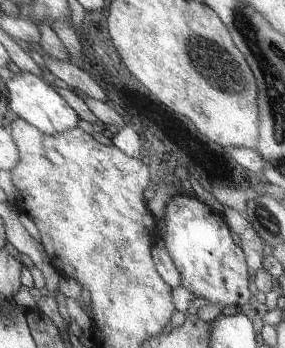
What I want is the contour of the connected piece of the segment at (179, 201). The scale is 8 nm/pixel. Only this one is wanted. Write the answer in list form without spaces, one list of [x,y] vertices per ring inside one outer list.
[[[181,192],[172,195],[164,212],[166,232],[162,237],[168,250],[183,274],[183,286],[211,303],[242,304],[254,302],[250,290],[249,264],[245,250],[234,242],[233,230],[222,211],[212,207],[197,196],[190,198]]]

